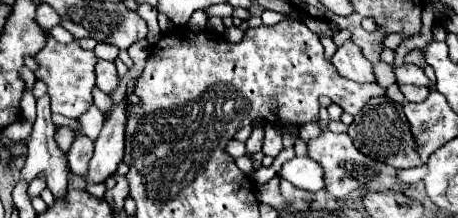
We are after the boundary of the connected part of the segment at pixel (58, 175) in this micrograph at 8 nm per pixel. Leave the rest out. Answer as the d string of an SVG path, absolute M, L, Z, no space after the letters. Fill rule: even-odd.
M49 93L37 99L37 121L33 123L33 133L27 141L27 163L21 169L21 177L25 181L33 181L37 173L47 175L49 191L53 193L55 199L65 199L63 195L67 193L67 157L65 153L57 147L53 135L55 135L55 125L51 121L51 101Z

